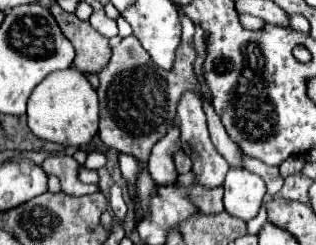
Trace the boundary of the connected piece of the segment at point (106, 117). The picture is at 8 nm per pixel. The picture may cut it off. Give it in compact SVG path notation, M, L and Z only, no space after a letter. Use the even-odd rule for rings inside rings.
M125 37L117 47L113 47L113 55L105 69L99 73L99 107L101 107L101 125L99 125L99 139L121 153L133 155L141 171L137 173L137 193L143 207L143 217L151 215L149 199L153 195L153 179L147 171L147 161L151 147L167 133L175 119L175 107L185 89L201 87L195 73L193 73L195 49L193 45L181 43L177 47L177 57L173 71L159 69L149 53L141 47L137 37Z

